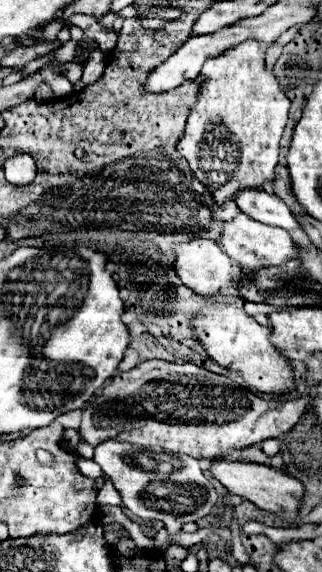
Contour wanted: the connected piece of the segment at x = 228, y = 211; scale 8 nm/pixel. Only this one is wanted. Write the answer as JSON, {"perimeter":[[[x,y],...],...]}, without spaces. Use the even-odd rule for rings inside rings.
{"perimeter":[[[228,199],[223,204],[217,204],[216,202],[212,205],[213,218],[223,221],[231,221],[237,214],[240,214],[238,206],[231,199]]]}

